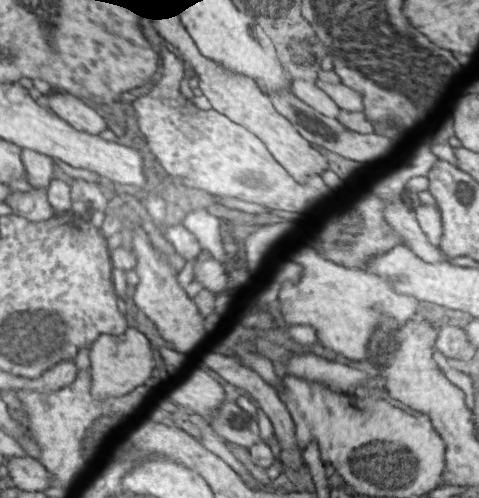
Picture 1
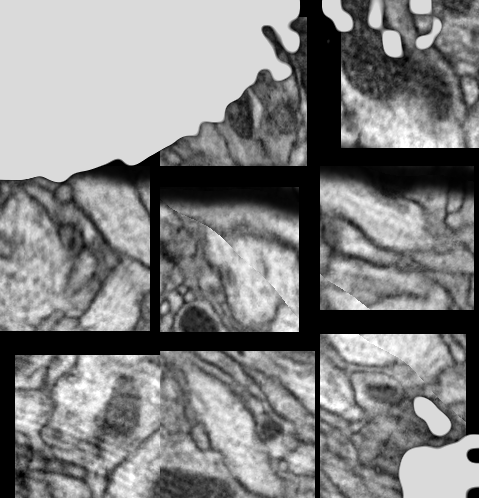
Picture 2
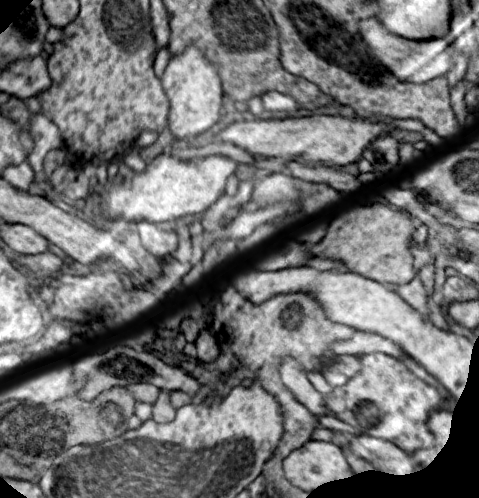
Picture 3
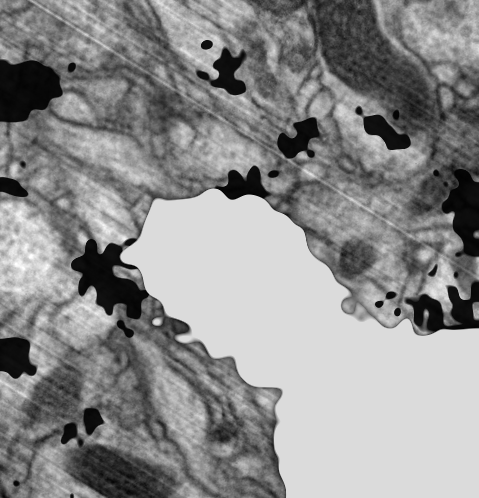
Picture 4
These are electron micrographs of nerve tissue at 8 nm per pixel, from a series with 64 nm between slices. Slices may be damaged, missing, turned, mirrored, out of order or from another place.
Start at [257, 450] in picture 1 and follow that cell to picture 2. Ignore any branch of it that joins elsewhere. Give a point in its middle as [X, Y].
[308, 460]

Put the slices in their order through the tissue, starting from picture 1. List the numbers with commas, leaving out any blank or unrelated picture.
1, 3, 4, 2

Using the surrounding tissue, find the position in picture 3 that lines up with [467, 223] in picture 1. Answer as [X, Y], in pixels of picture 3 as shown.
[384, 396]

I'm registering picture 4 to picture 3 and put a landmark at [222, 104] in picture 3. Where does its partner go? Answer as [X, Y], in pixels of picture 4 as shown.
[106, 342]

